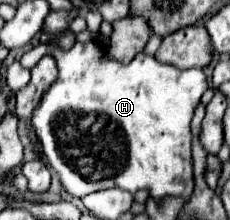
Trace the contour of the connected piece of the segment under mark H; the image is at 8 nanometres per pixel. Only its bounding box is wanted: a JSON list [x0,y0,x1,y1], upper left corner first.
[24,42,208,200]

